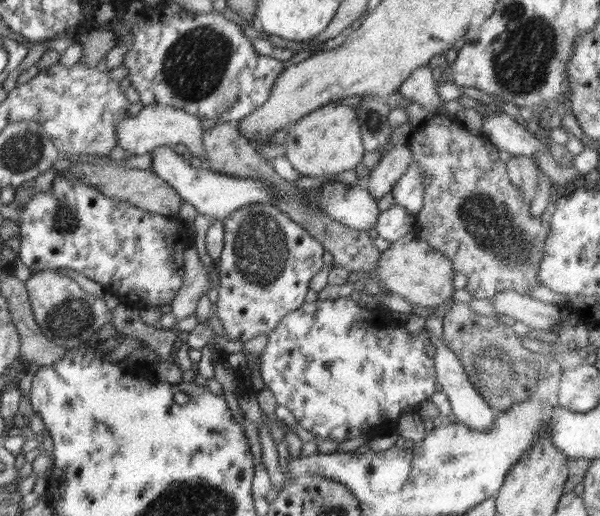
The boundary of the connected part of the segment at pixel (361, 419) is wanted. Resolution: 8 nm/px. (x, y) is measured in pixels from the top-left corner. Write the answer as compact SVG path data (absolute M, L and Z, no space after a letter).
M348 296L333 300L304 302L298 309L282 317L277 327L268 334L266 347L264 347L264 351L262 351L258 358L259 371L264 385L274 394L277 405L287 407L294 415L296 421L303 428L310 431L310 433L317 435L319 439L333 439L334 441L341 442L345 439L354 439L359 435L386 433L396 430L398 418L406 410L412 409L412 411L417 411L420 402L432 397L436 393L436 384L438 383L434 360L424 352L426 345L429 344L430 334L432 332L428 328L424 328L418 335L414 335L405 328L404 323L398 323L398 320L392 313L382 310L379 305L371 308L352 300Z

